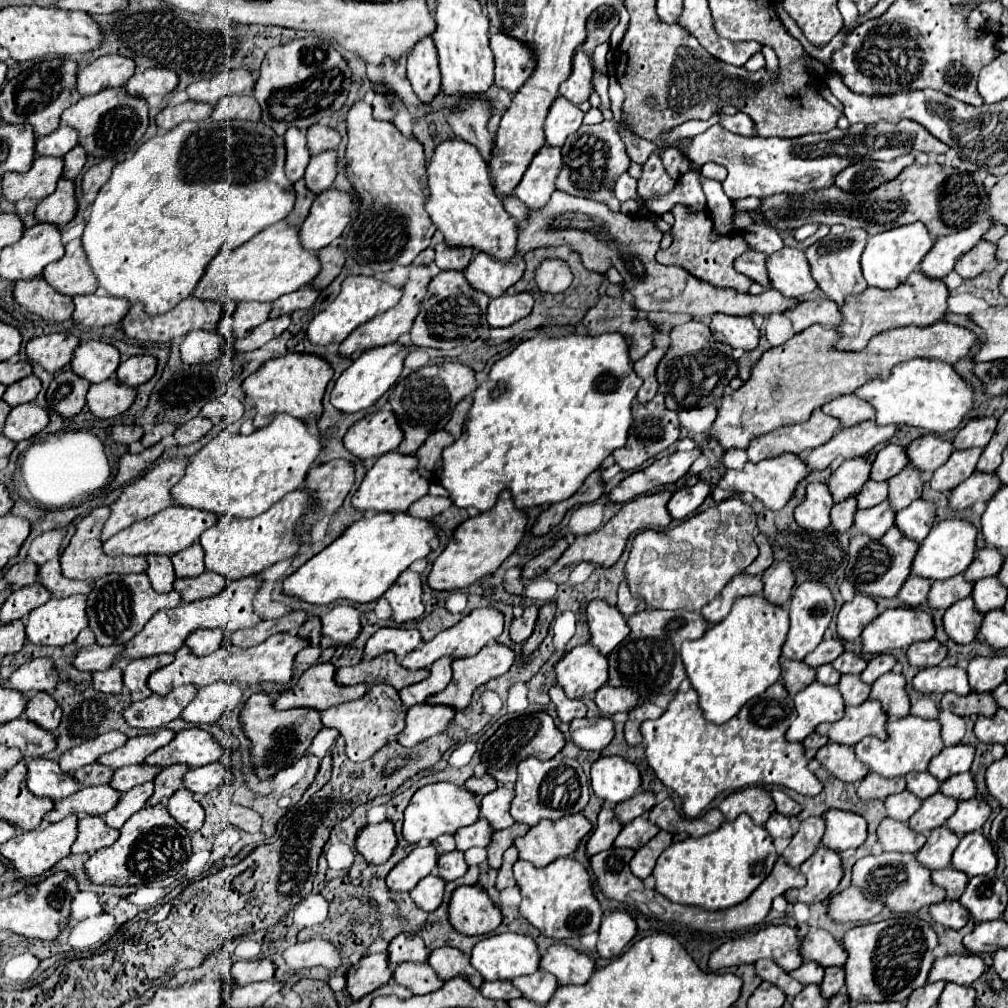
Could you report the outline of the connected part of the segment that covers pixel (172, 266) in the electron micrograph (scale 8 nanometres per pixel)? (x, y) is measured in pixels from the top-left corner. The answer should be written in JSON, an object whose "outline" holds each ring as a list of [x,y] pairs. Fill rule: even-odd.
{"outline":[[[198,120],[198,122],[184,122],[180,126],[176,126],[170,132],[164,134],[156,134],[154,138],[150,138],[148,142],[144,142],[136,154],[130,160],[118,162],[112,170],[110,180],[102,186],[98,198],[94,200],[92,208],[90,208],[90,220],[86,224],[84,236],[82,236],[82,244],[88,256],[88,262],[92,266],[92,272],[98,278],[98,284],[116,298],[126,298],[126,300],[140,300],[144,302],[144,310],[148,314],[164,314],[168,310],[172,310],[176,304],[180,304],[184,298],[188,298],[198,280],[202,278],[208,262],[214,258],[214,254],[222,248],[222,244],[236,244],[242,246],[244,242],[248,242],[252,236],[256,236],[260,230],[264,230],[270,224],[276,224],[280,220],[284,220],[292,208],[294,208],[294,184],[290,180],[286,180],[286,172],[284,172],[284,162],[286,162],[286,146],[282,136],[278,136],[272,128],[266,128],[266,124],[258,122],[250,122],[250,120],[228,120],[224,124],[216,124],[212,120]]]}

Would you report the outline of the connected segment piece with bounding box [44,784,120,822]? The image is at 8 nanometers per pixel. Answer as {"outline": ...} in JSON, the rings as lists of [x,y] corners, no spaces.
{"outline":[[[88,786],[88,788],[80,788],[76,794],[62,798],[54,804],[54,808],[44,816],[46,822],[58,822],[64,820],[70,814],[82,816],[104,816],[108,810],[112,810],[116,806],[120,798],[120,792],[106,786]]]}

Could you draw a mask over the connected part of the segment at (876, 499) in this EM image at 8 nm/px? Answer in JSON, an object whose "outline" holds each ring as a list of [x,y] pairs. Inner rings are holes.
{"outline":[[[868,480],[856,498],[858,498],[858,508],[872,508],[888,498],[888,484]]]}

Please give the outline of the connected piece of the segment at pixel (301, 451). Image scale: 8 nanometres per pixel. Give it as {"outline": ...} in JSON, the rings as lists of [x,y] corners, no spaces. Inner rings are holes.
{"outline":[[[280,414],[266,428],[250,436],[220,432],[200,452],[196,452],[184,478],[170,488],[174,506],[198,508],[218,516],[254,518],[276,504],[284,494],[304,486],[306,474],[322,450],[322,438],[308,434],[302,420]]]}

